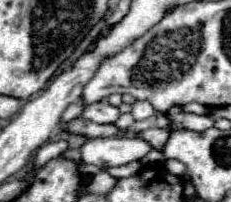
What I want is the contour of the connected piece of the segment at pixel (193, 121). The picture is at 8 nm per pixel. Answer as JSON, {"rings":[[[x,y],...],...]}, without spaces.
{"rings":[[[172,107],[168,111],[168,117],[172,119],[172,129],[192,129],[192,131],[206,131],[214,127],[214,119],[210,115],[194,115],[194,113],[182,113],[180,107]]]}

